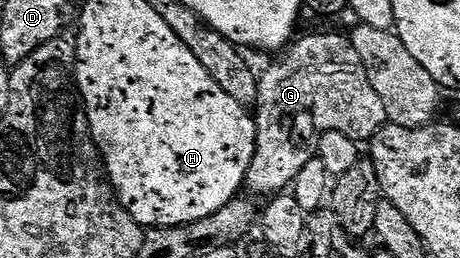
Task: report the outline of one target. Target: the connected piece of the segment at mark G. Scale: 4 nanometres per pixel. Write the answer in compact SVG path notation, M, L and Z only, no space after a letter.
M343 33L300 38L291 41L283 58L261 71L258 79L258 100L252 114L258 123L256 152L244 183L254 196L273 196L293 187L304 164L315 158L323 134L338 131L348 138L369 140L387 125L384 103L376 96L349 37Z

